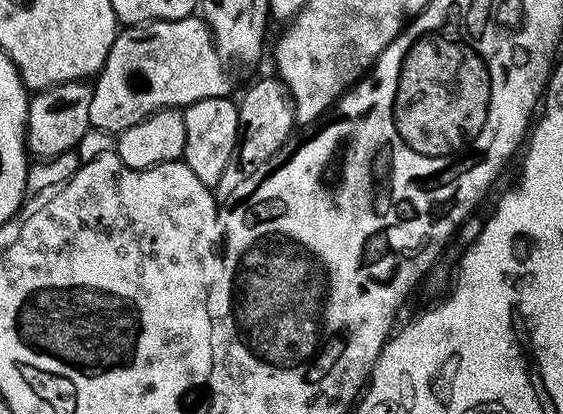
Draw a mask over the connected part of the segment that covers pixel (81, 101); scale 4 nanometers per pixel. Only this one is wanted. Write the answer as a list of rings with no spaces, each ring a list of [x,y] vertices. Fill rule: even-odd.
[[[71,80],[55,84],[49,88],[35,93],[28,102],[28,134],[26,137],[26,147],[33,157],[47,158],[66,154],[79,149],[80,143],[84,140],[84,135],[90,132],[92,123],[90,122],[90,98],[92,97],[93,85],[82,80]]]

